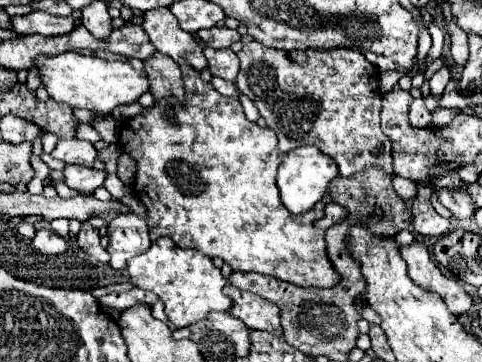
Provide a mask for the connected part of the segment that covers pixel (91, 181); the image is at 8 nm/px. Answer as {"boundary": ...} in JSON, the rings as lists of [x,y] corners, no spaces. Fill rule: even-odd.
{"boundary":[[[66,165],[63,169],[64,182],[80,192],[94,192],[100,188],[108,176],[106,170],[96,170],[96,168],[86,168],[79,165]]]}

